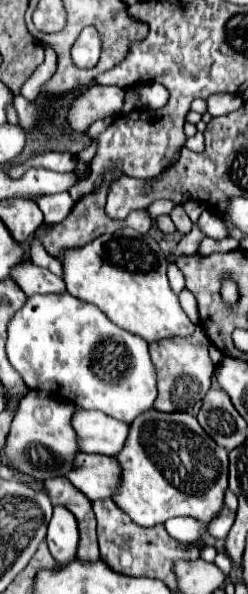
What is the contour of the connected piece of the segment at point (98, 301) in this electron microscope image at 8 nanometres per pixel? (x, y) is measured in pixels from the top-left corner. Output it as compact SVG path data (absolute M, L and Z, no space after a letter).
M121 228L115 234L95 238L83 248L67 250L57 258L63 262L69 294L99 306L111 322L141 336L149 344L173 336L191 336L195 330L195 324L183 314L169 286L167 256L149 234Z

